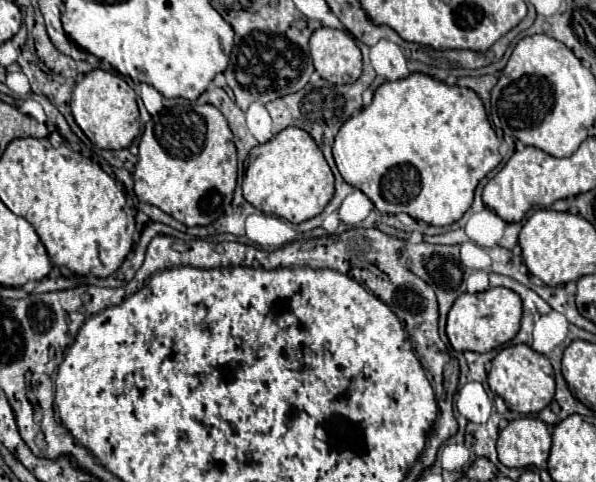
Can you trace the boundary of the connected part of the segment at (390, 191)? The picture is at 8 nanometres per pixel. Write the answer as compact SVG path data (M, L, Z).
M410 74L404 80L384 82L376 90L372 104L344 122L332 152L342 178L362 190L380 212L404 212L432 226L448 226L464 216L474 202L478 182L500 164L498 144L500 139L492 130L484 104L474 90L446 86L426 74Z

